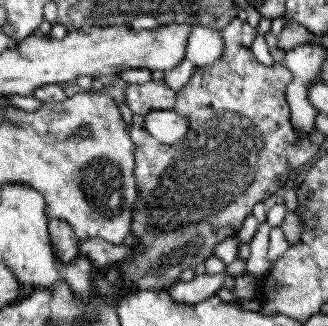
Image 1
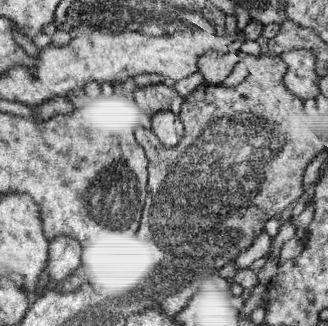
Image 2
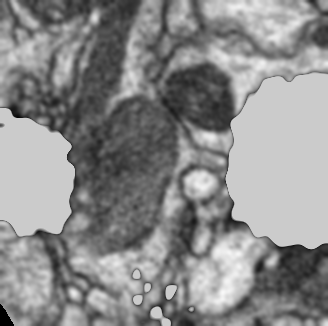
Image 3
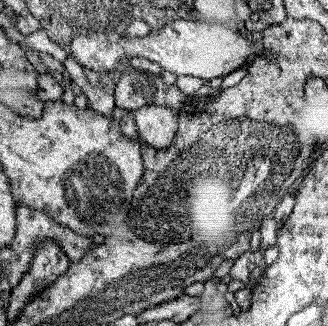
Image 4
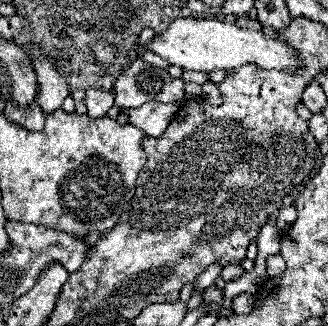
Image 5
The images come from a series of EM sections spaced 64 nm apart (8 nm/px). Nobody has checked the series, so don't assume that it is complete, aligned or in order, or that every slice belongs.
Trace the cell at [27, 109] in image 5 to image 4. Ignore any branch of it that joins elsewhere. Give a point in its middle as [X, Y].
[25, 102]

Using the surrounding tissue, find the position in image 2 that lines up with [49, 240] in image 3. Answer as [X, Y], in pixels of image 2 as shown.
[313, 183]

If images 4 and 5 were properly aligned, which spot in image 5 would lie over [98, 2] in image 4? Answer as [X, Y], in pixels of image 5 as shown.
[109, 4]

